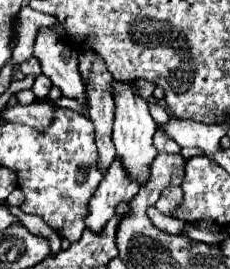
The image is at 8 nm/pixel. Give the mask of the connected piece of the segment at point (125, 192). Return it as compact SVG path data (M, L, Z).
M115 159L115 163L111 163L107 175L99 183L99 189L89 201L89 215L83 219L85 227L101 233L105 223L117 213L117 207L121 203L129 203L137 195L137 191L139 189L135 187L135 183L131 183L131 179L123 175L119 159Z

